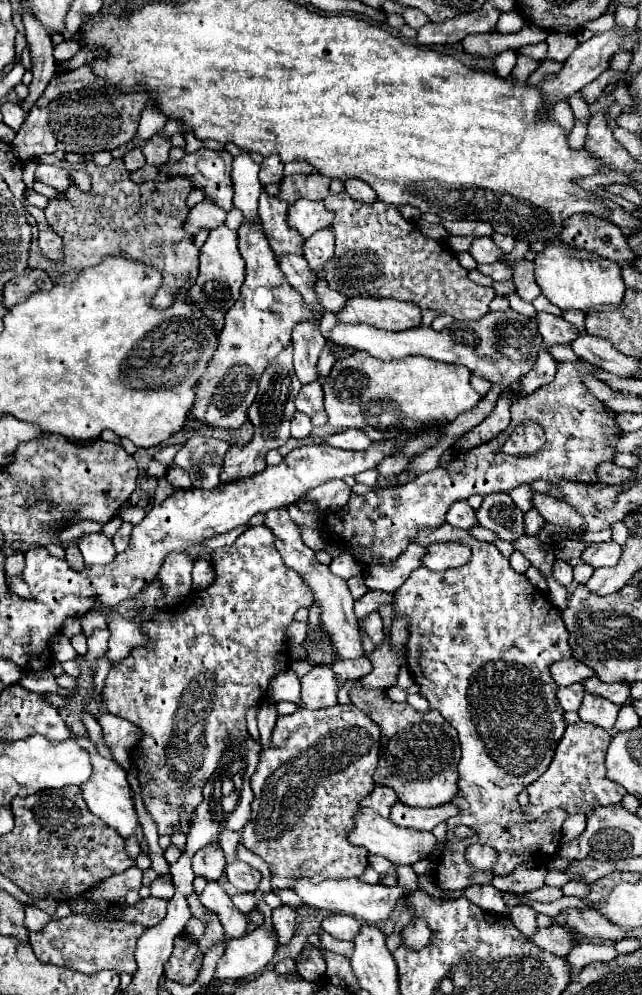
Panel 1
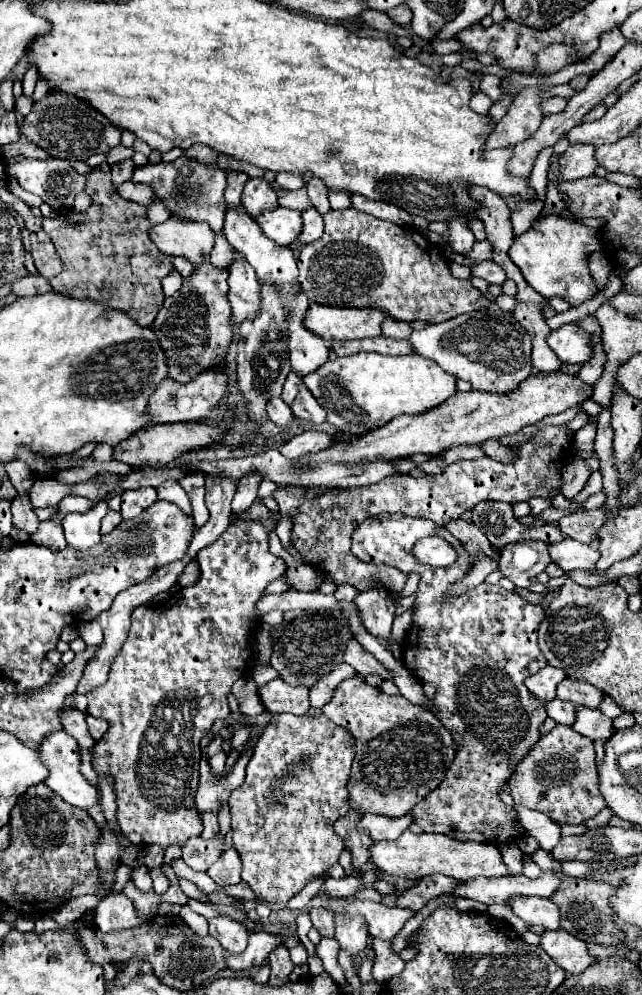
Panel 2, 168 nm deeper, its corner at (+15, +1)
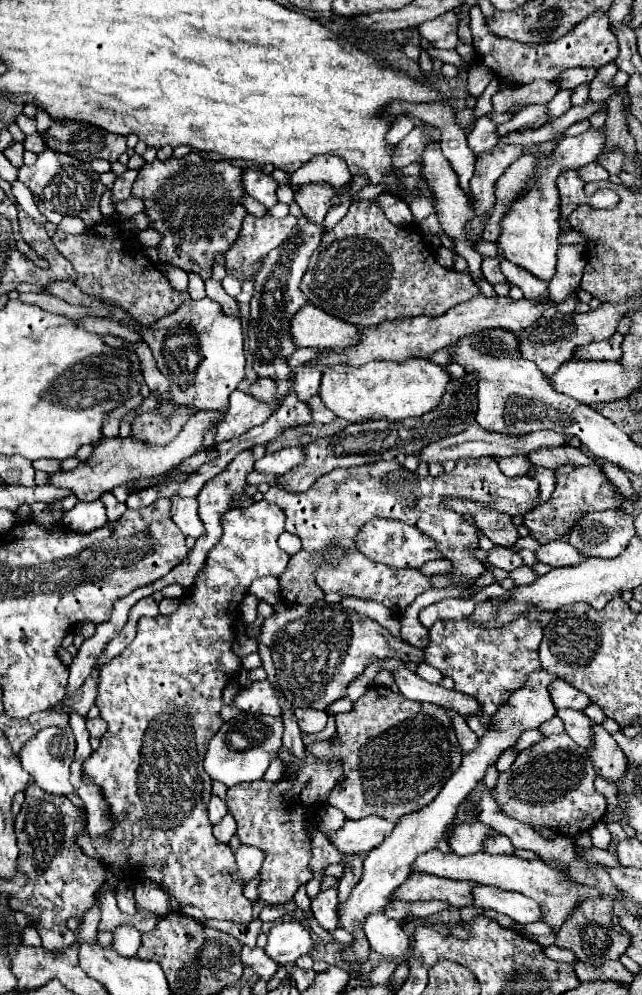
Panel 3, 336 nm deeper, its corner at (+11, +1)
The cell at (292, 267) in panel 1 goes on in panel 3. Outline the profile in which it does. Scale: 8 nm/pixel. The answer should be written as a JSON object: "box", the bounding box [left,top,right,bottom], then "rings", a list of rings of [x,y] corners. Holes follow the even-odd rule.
{"box":[295,364,321,402],"rings":[[[305,364],[297,366],[295,370],[295,394],[301,402],[307,402],[311,396],[319,392],[321,382],[321,370],[319,368],[307,368]]]}

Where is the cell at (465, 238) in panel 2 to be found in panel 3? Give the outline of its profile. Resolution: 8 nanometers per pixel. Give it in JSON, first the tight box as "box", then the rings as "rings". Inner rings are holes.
{"box":[421,142,473,238],"rings":[[[429,142],[429,146],[425,146],[425,152],[423,152],[423,170],[421,170],[429,190],[433,192],[435,196],[435,212],[439,216],[439,222],[445,230],[445,234],[449,238],[467,238],[465,236],[465,224],[471,220],[473,216],[473,210],[469,206],[469,198],[467,194],[461,190],[459,182],[457,182],[457,174],[453,174],[453,168],[449,166],[449,162],[443,158],[441,154],[441,148],[437,146],[437,142]]]}

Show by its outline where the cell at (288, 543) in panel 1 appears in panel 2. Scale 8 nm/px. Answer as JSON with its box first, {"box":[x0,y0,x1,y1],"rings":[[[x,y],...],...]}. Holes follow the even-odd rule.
{"box":[343,638,389,678],"rings":[[[351,638],[351,640],[347,642],[345,654],[343,654],[343,662],[351,664],[361,676],[379,674],[381,678],[389,678],[389,672],[383,668],[383,664],[381,664],[373,654],[369,654],[355,638]]]}

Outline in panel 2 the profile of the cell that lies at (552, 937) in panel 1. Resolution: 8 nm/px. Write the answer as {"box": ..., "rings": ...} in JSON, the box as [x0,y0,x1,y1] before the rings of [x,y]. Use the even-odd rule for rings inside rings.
{"box":[541,930,595,974],"rings":[[[567,930],[559,932],[543,932],[541,936],[543,950],[567,972],[567,974],[579,974],[583,972],[591,962],[595,962],[587,954],[587,946],[583,940],[571,936]]]}

